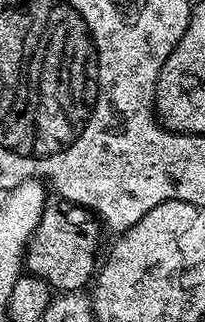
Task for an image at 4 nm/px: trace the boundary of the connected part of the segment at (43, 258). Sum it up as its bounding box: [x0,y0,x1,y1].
[24,202,102,292]

